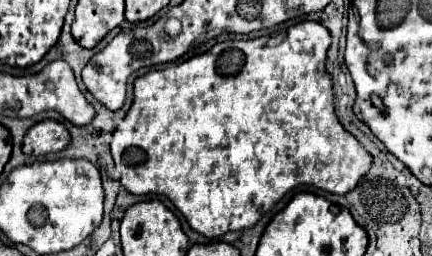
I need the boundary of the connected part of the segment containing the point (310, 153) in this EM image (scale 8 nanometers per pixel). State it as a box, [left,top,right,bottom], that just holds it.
[112,21,372,239]

